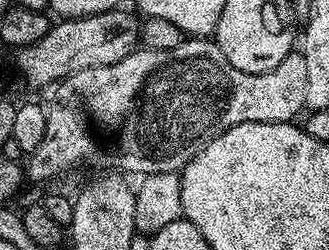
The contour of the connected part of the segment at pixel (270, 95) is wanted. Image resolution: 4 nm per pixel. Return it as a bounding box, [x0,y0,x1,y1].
[24,36,308,182]

